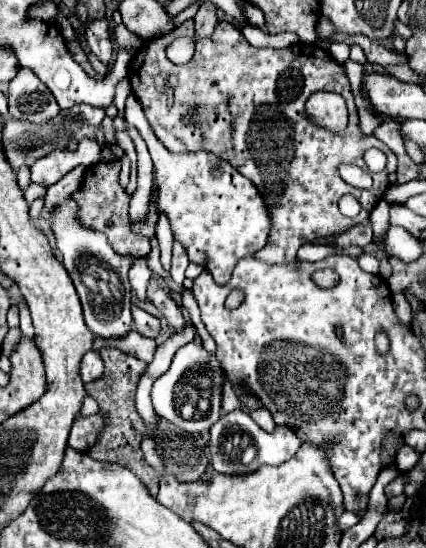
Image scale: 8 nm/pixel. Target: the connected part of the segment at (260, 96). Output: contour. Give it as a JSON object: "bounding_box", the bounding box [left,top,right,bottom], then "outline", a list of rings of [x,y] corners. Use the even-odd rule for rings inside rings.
{"bounding_box":[129,20,397,266],"outline":[[[185,20],[171,36],[153,38],[137,50],[129,64],[129,80],[151,128],[171,152],[211,150],[221,154],[223,124],[225,120],[231,122],[235,168],[251,178],[261,192],[271,218],[269,240],[253,254],[253,258],[269,266],[295,266],[299,262],[297,250],[301,244],[341,234],[347,228],[365,222],[373,206],[377,206],[383,192],[389,188],[387,174],[397,168],[397,158],[383,142],[359,132],[359,116],[349,80],[345,78],[341,64],[317,44],[293,44],[289,64],[289,48],[255,48],[245,40],[241,30],[229,22],[219,22],[209,38],[195,38],[195,22]],[[181,36],[195,40],[195,54],[187,64],[177,66],[169,62],[165,48]],[[317,90],[337,92],[345,98],[349,110],[349,128],[345,134],[321,130],[305,120],[305,100]],[[367,148],[385,152],[387,168],[379,174],[371,174],[371,190],[353,188],[339,176],[339,166],[353,164],[365,168],[363,152]],[[343,194],[351,194],[359,200],[361,214],[357,218],[341,216],[337,202]]]}

